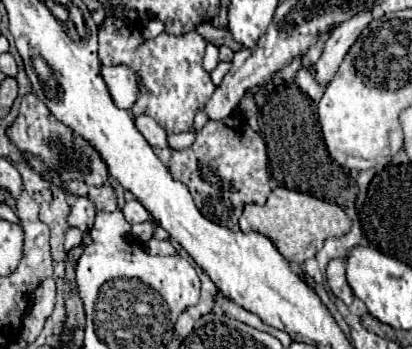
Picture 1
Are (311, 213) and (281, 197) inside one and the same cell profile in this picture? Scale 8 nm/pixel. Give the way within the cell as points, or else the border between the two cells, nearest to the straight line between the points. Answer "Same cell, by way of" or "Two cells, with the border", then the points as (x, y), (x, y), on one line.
Same cell, by way of (293, 208)

